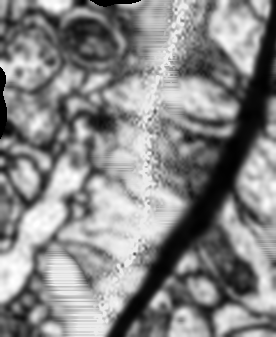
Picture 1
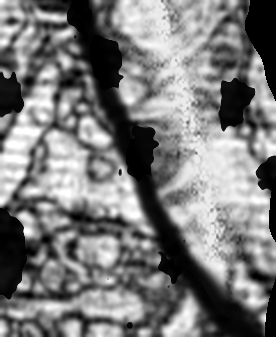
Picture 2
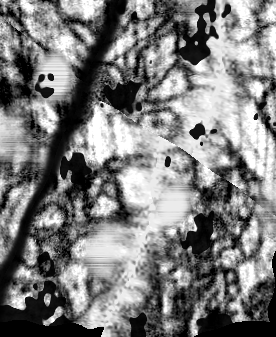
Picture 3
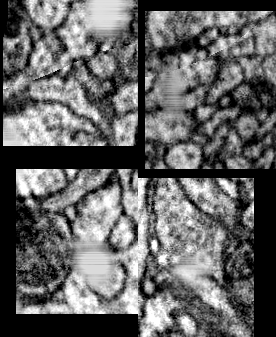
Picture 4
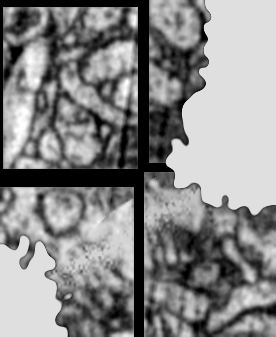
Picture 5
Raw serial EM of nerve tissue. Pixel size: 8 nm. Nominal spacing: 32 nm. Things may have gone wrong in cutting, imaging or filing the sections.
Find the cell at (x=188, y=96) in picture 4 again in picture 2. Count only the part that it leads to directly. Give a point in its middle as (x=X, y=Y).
(x=103, y=279)

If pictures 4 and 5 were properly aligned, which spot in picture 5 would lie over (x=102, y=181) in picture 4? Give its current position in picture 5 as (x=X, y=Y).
(x=73, y=98)

